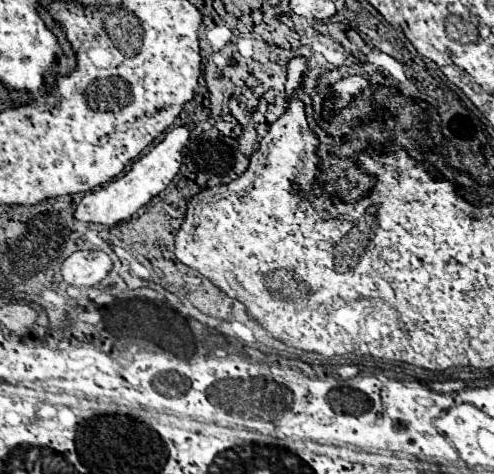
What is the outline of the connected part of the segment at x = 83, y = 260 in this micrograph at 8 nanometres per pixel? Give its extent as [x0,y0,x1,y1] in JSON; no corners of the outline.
[62,251,112,287]

